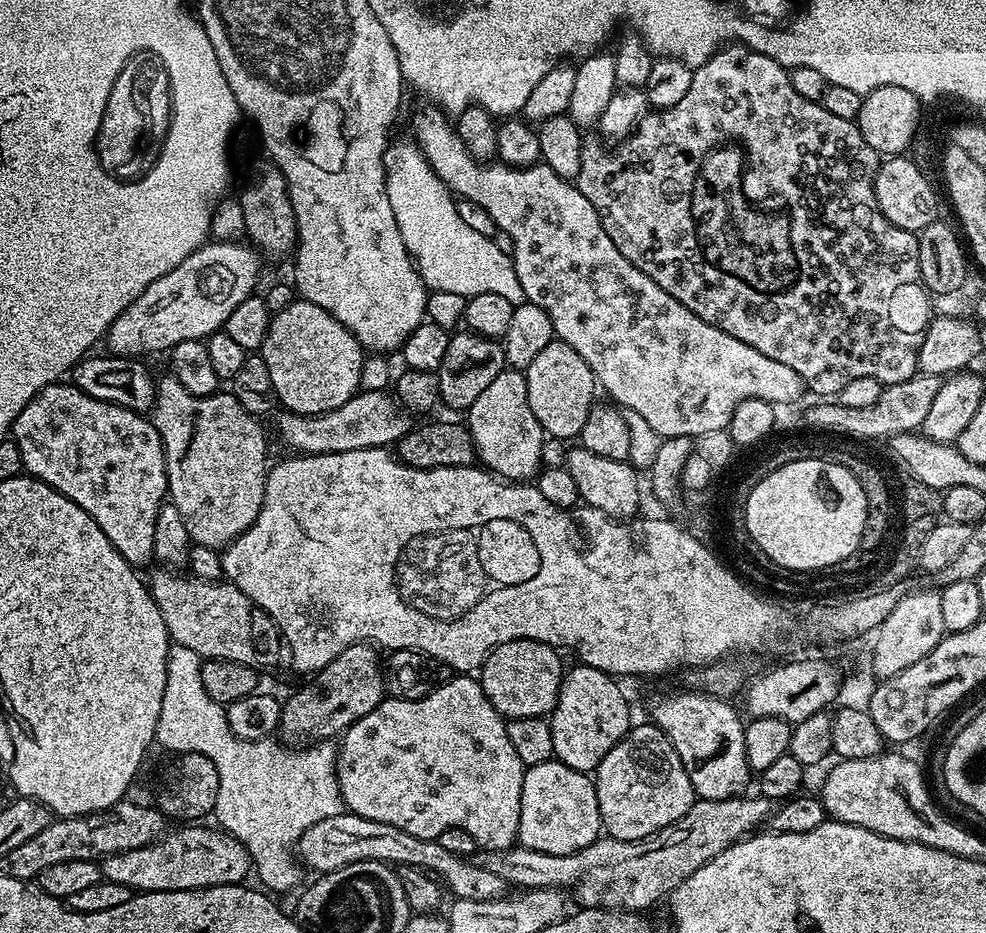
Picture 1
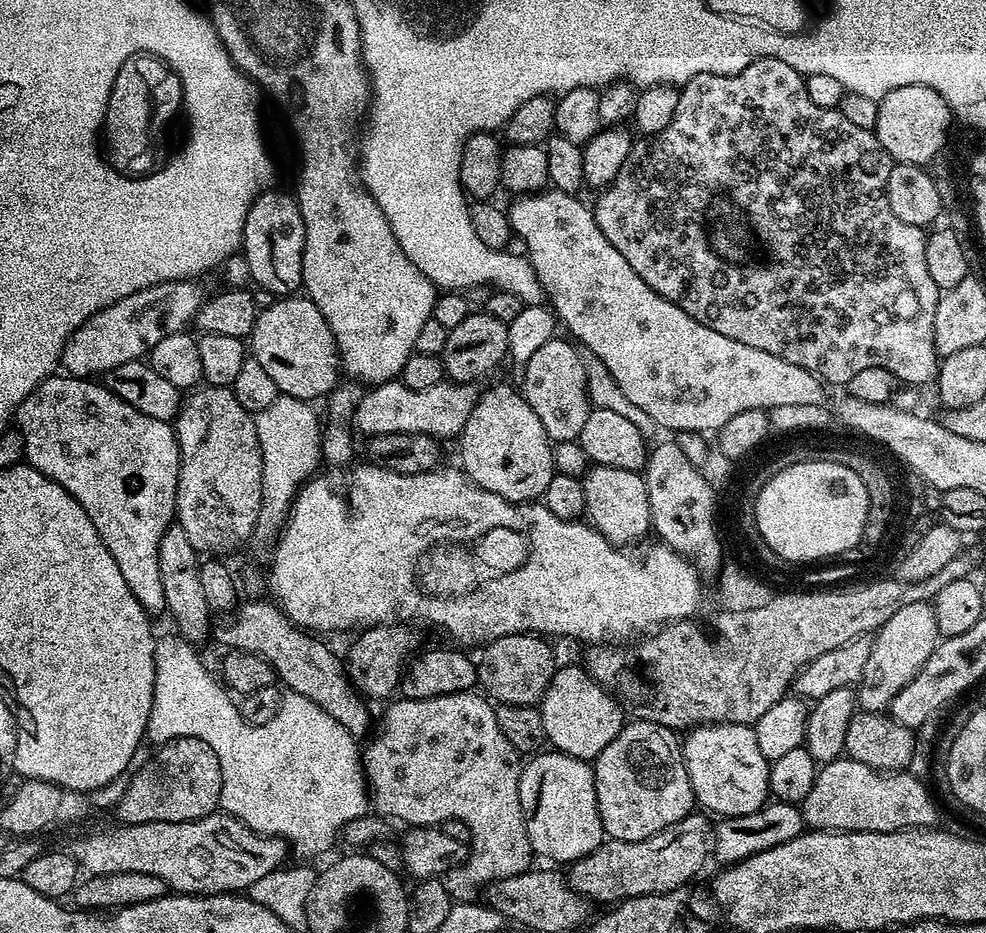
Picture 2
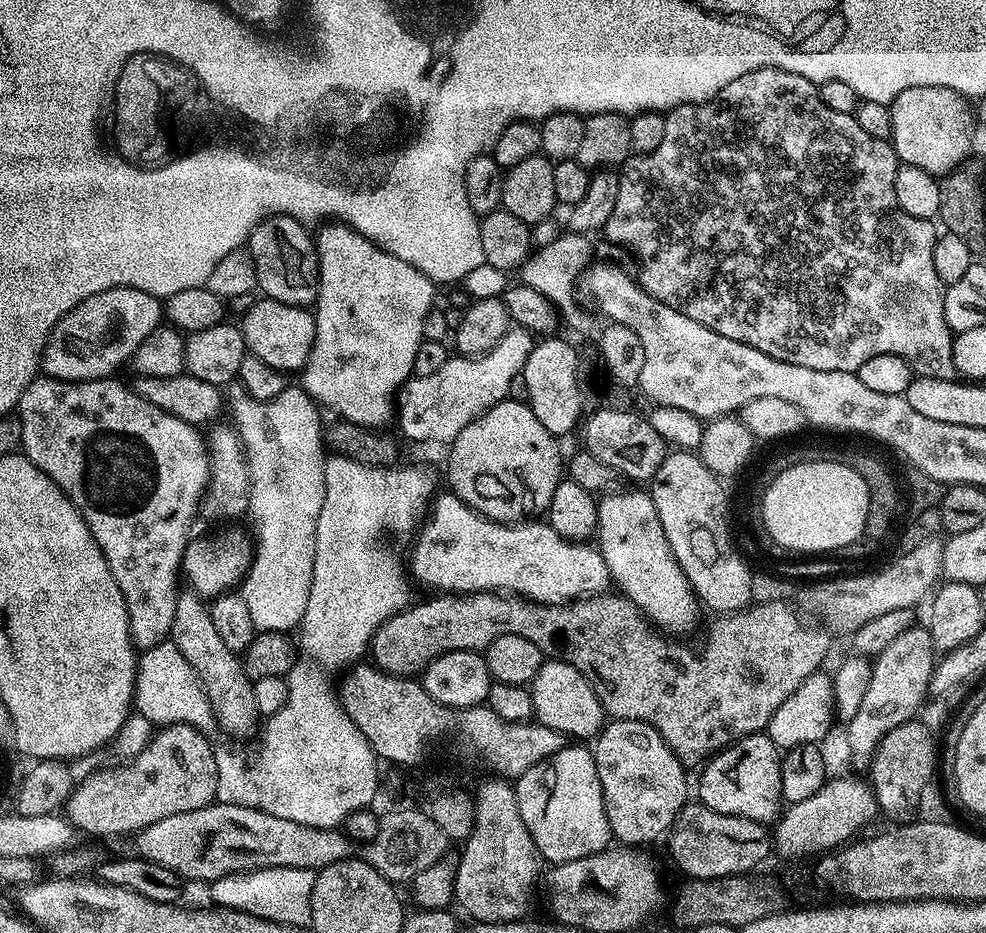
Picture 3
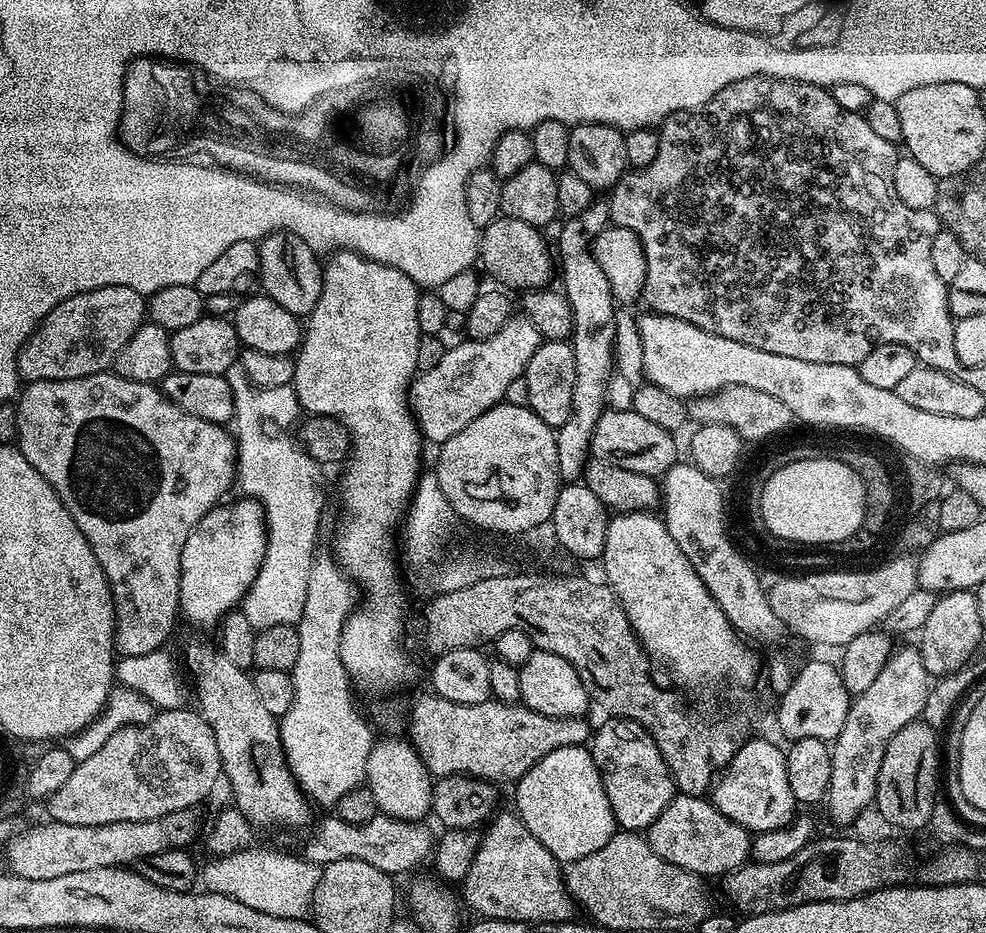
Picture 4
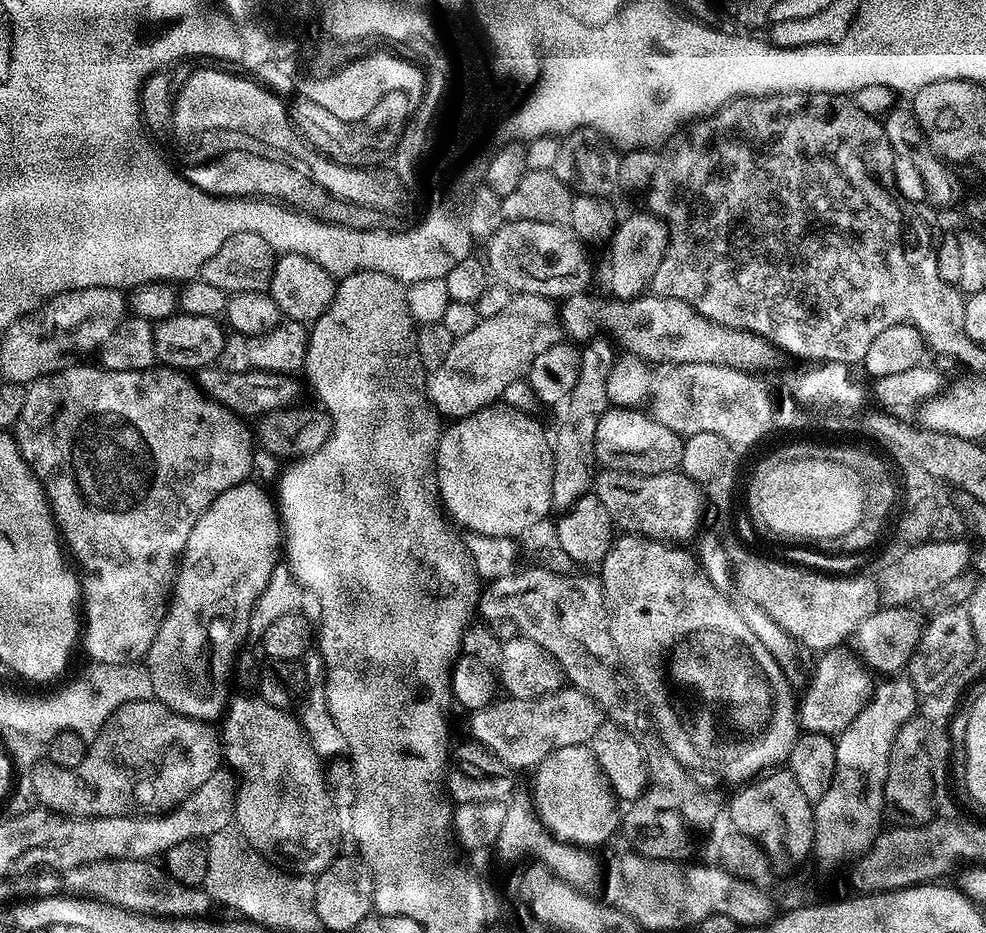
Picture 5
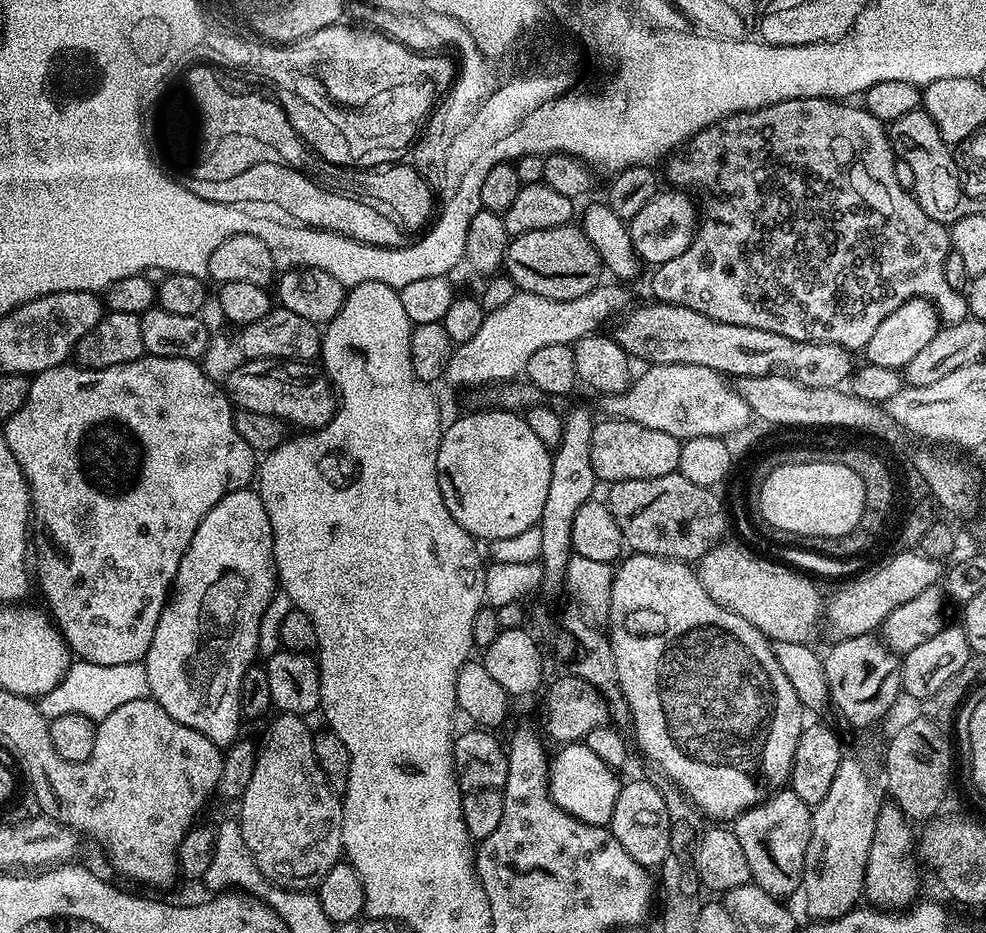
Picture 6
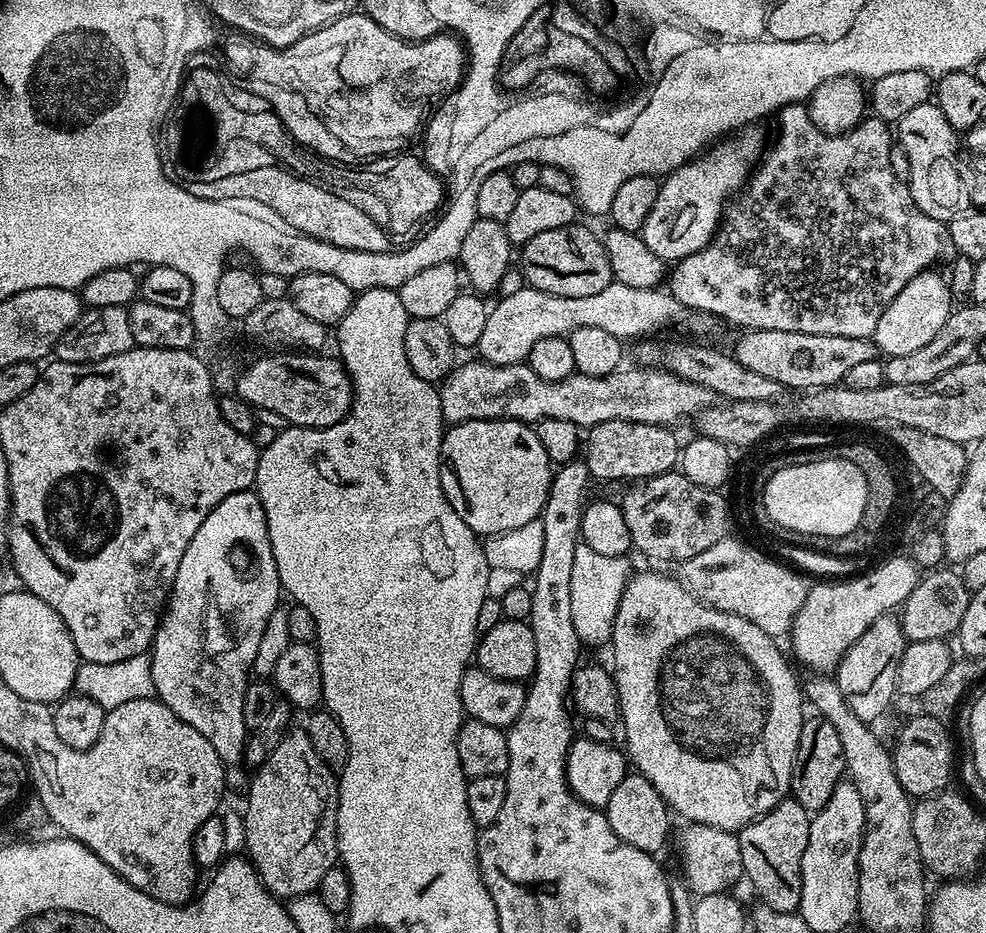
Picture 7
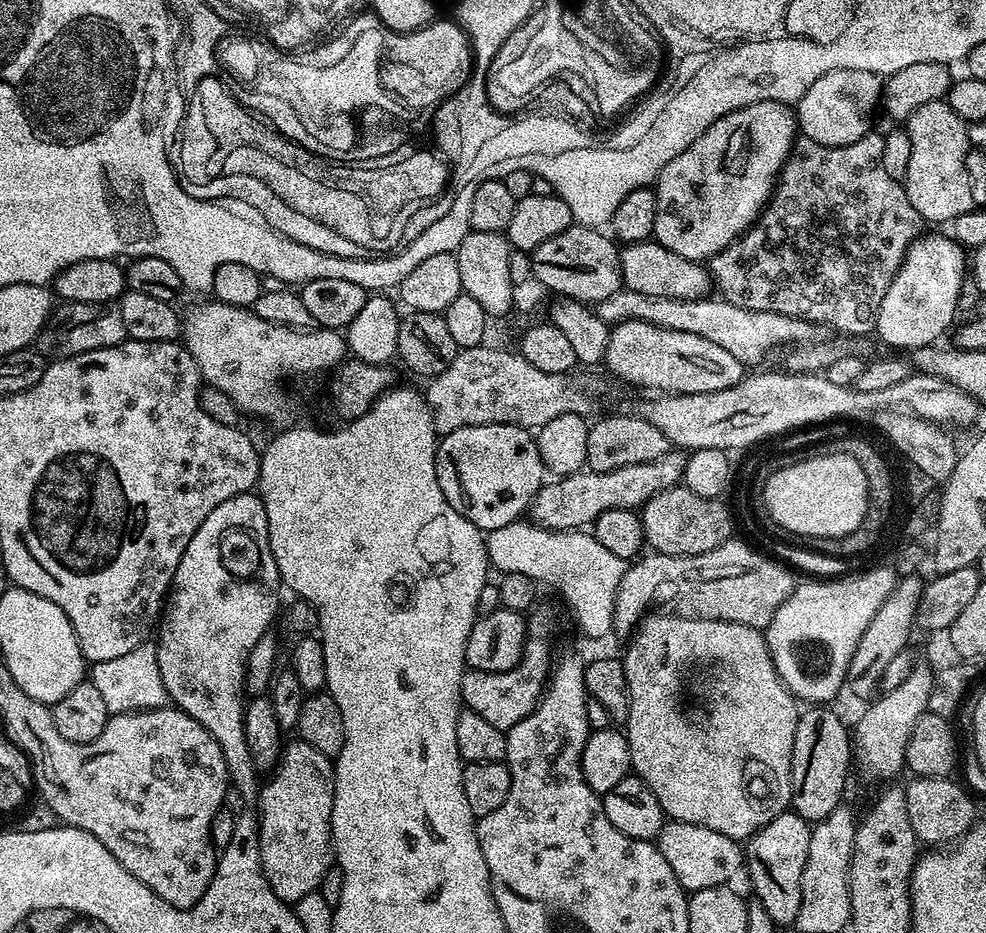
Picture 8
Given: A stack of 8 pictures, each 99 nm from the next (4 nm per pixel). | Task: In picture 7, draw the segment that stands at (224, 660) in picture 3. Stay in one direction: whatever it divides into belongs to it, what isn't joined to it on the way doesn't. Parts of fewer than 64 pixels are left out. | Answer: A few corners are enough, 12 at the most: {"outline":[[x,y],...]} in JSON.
{"outline":[[303,727],[255,769],[244,848],[277,898],[337,867],[340,789]]}

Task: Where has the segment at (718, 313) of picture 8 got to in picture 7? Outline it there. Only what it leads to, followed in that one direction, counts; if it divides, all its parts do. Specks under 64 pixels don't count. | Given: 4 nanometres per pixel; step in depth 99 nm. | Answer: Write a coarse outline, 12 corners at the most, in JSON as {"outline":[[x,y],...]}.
{"outline":[[525,286],[491,305],[475,351],[519,364],[541,338],[598,326],[621,338],[713,317],[663,287],[587,298]]}

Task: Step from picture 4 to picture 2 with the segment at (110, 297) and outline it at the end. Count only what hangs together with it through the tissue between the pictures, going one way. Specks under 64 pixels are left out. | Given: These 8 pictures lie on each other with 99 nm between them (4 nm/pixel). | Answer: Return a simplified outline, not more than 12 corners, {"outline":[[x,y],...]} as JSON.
{"outline":[[171,280],[95,312],[60,355],[96,378],[183,332],[204,303]]}

